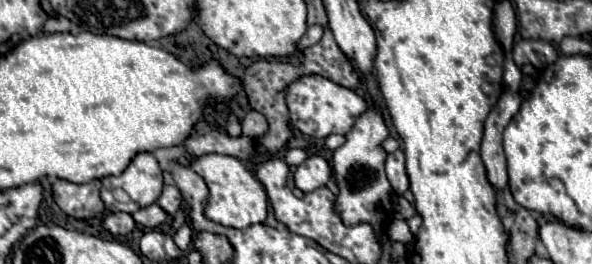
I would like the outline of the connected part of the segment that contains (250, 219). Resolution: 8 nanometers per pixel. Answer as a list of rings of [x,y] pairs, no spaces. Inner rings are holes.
[[[203,155],[191,161],[191,169],[199,173],[209,187],[209,203],[205,209],[205,215],[209,219],[235,229],[247,229],[249,225],[265,223],[269,207],[267,193],[263,185],[255,179],[255,175],[239,159],[229,155]]]

